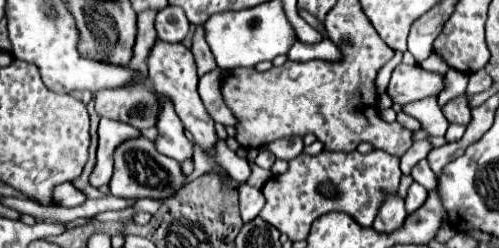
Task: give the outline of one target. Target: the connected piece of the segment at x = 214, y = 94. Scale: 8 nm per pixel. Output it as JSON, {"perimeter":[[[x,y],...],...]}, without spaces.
{"perimeter":[[[216,68],[214,72],[208,72],[206,76],[200,78],[200,84],[198,84],[198,92],[200,92],[200,98],[208,110],[208,114],[224,124],[224,126],[236,126],[238,124],[238,118],[232,116],[232,112],[226,108],[222,96],[220,96],[220,82],[222,76],[226,71],[222,68]]]}

